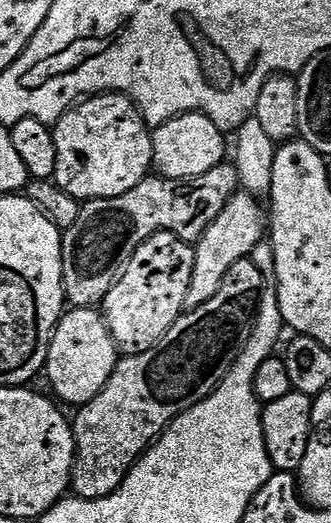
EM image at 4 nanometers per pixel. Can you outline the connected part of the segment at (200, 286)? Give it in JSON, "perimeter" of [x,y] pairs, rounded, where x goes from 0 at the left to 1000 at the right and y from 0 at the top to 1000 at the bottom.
{"perimeter":[[[716,365],[710,375],[683,386],[671,409],[634,424],[634,432],[589,461],[592,491],[586,493],[586,524],[574,532],[574,554],[562,554],[559,591],[610,585],[659,562],[659,547],[671,547],[671,532],[683,532],[683,516],[707,509],[707,501],[746,497],[761,480],[804,459],[804,405],[785,400],[789,384],[758,367]]]}

